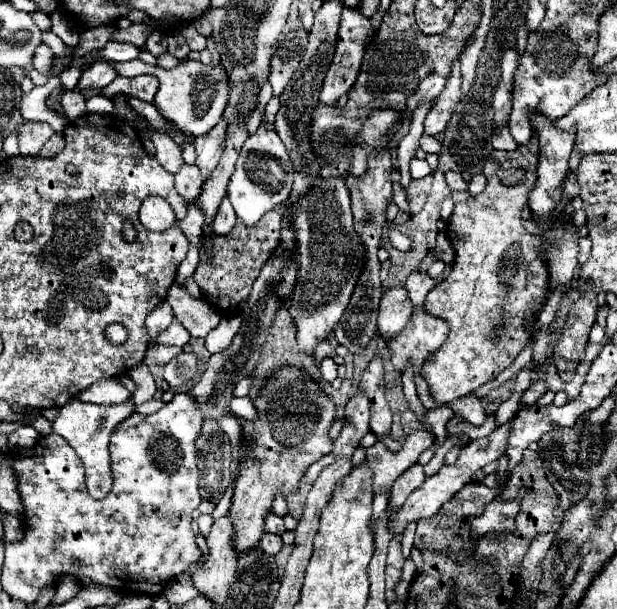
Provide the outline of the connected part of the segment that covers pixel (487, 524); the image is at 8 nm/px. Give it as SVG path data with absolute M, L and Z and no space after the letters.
M497 497L493 503L489 503L481 517L475 517L471 521L473 537L483 537L487 533L503 533L515 529L515 515L519 513L519 499L503 501Z

